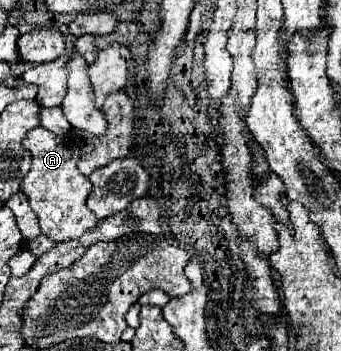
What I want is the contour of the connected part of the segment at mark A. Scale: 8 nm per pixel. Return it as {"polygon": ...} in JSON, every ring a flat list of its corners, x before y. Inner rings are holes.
{"polygon":[[44,127,28,131,22,145,32,153,32,169,22,181,22,191,26,193,30,207,38,215,40,229,54,241,78,239,84,231,96,229,96,215,86,205,86,199,92,191,92,183,84,177,76,163,80,159,80,147,74,141,56,135]]}

